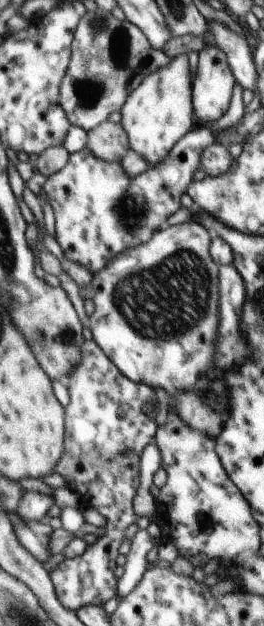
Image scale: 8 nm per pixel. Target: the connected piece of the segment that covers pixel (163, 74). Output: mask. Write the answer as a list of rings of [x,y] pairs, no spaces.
[[[181,54],[170,59],[166,66],[161,66],[127,98],[122,107],[121,123],[130,135],[133,150],[145,156],[150,161],[150,167],[160,162],[170,150],[191,129],[192,83],[189,83],[187,69],[187,54]]]

